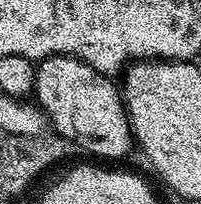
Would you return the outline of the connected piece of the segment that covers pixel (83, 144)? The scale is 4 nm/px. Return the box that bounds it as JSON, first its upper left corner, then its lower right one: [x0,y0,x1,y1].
[34,56,133,162]

